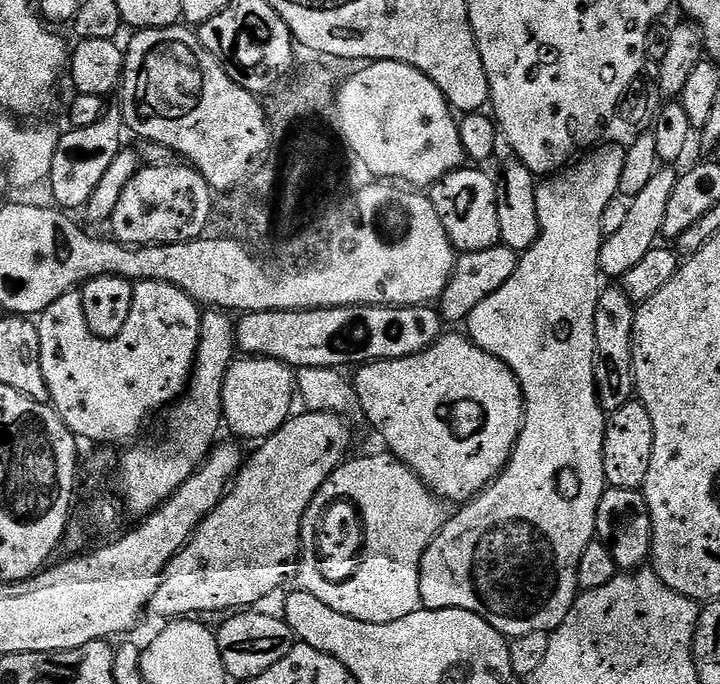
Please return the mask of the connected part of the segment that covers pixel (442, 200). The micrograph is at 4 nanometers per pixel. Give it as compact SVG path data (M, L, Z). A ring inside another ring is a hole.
M461 166L446 173L430 188L430 199L453 249L461 253L495 248L501 243L498 226L500 193L497 181L480 166Z

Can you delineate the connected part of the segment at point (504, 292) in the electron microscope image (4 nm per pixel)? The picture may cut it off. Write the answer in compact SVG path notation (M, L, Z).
M604 142L593 147L587 155L577 159L571 166L565 167L537 183L536 205L540 219L540 237L530 245L527 252L519 257L512 277L499 290L482 298L482 302L478 302L478 306L474 306L474 310L470 310L466 326L470 328L468 332L471 339L487 352L496 355L499 360L504 360L506 366L510 366L520 380L520 388L524 391L524 425L521 426L516 444L512 447L512 456L509 457L508 464L501 469L499 475L491 483L485 484L469 499L472 500L469 504L462 505L449 520L447 517L428 544L420 563L421 593L439 594L449 588L471 585L482 597L485 605L493 604L494 607L501 608L504 612L512 612L508 614L532 614L535 613L532 612L535 608L542 607L547 600L552 600L557 596L558 599L567 601L577 591L576 580L578 581L580 571L580 559L589 541L597 535L596 520L598 521L600 516L600 499L604 497L606 487L604 474L606 409L600 402L600 395L596 393L596 379L594 378L594 366L596 365L594 314L602 291L602 283L600 284L600 280L602 281L600 270L602 214L606 210L606 206L610 206L610 198L614 198L621 191L619 179L622 178L623 163L627 154L627 147L623 143L621 145L608 143Z

